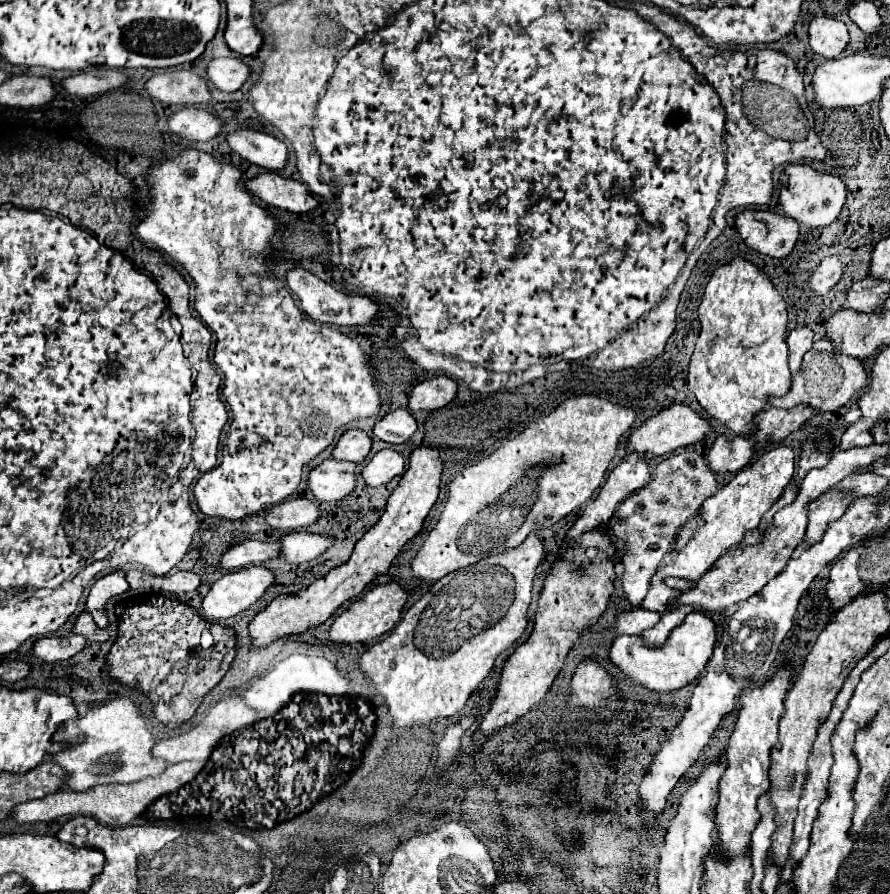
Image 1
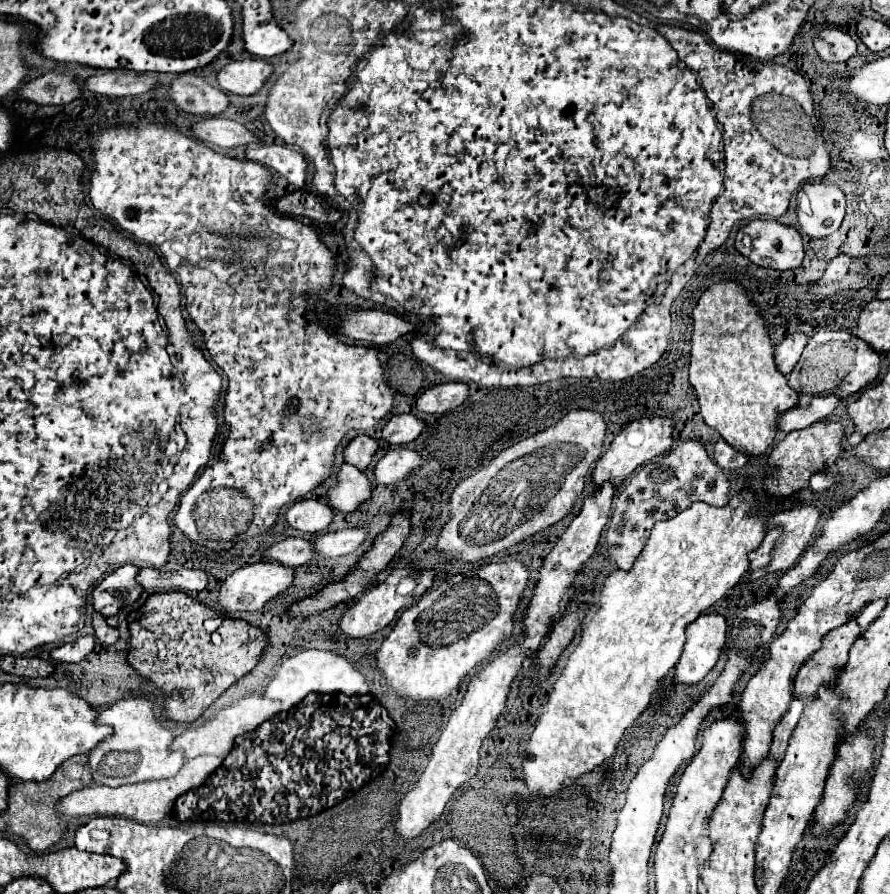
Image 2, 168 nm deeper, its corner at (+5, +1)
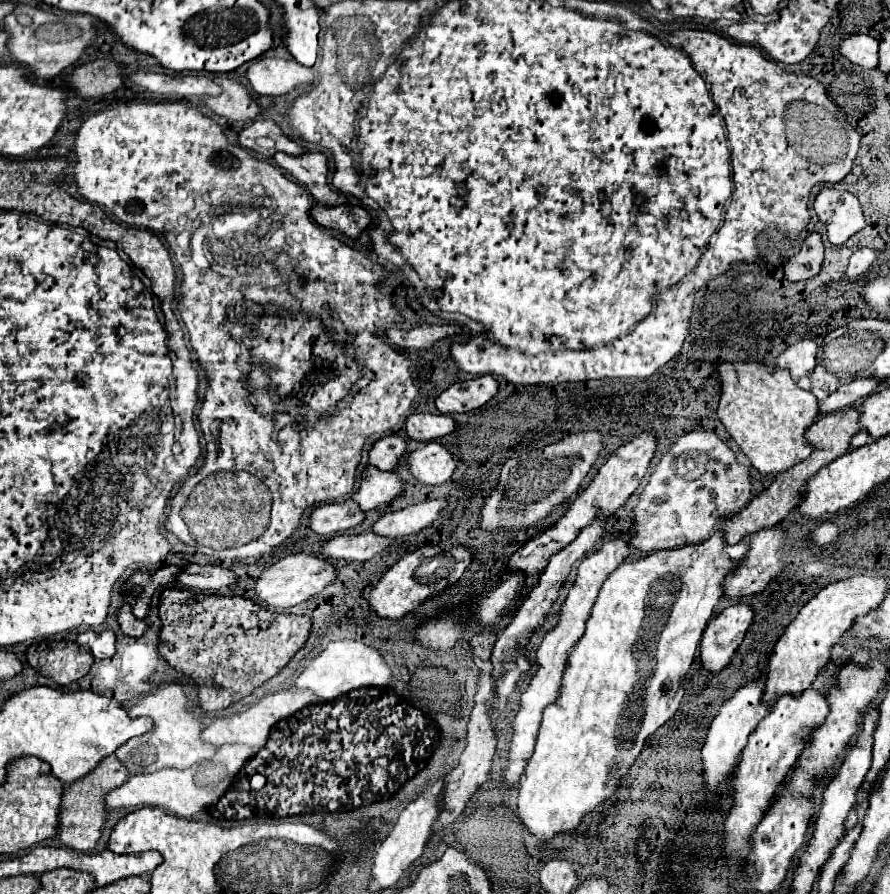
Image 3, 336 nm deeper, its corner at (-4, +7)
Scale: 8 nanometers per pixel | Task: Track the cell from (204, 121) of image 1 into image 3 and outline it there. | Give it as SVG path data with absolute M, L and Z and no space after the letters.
M256 119L250 125L242 127L242 131L236 135L238 145L244 149L252 149L264 157L272 157L276 151L300 155L306 153L304 147L290 141L280 127L270 119Z

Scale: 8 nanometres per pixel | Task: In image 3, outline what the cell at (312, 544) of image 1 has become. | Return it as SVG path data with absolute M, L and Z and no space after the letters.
M436 499L436 501L428 501L428 503L418 503L400 511L392 511L382 515L374 525L372 525L372 533L380 535L380 537L402 537L402 535L410 535L416 533L424 527L428 527L436 515L446 507L446 499Z

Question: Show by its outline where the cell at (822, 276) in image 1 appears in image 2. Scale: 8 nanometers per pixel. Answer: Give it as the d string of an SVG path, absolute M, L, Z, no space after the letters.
M841 255L841 257L835 257L829 265L827 265L827 271L825 271L825 279L841 279L847 271L849 271L849 265L851 265L851 257L847 255Z

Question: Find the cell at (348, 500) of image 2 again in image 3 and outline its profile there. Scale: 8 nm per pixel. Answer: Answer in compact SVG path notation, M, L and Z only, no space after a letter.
M366 465L360 489L352 495L352 501L358 503L362 511L370 511L390 503L400 493L402 493L402 481L396 473L380 471L372 465Z

